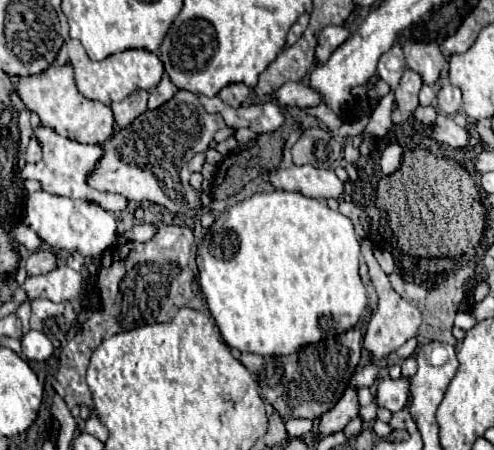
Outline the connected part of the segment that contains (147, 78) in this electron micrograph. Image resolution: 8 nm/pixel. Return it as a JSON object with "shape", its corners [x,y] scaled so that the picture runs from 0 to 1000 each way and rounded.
{"shape":[[[152,87],[136,91],[136,109],[140,109],[140,136],[152,153],[152,184],[156,184],[160,207],[176,220],[204,224],[209,233],[225,233],[229,224],[249,224],[281,198],[302,202],[302,198],[318,193],[318,184],[330,171],[330,140],[322,136],[322,127],[314,118],[302,118],[294,109],[245,113],[245,118],[221,122],[209,136],[184,136],[176,127],[168,100]]]}

